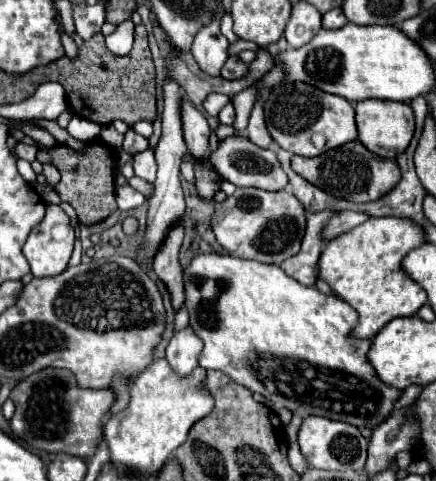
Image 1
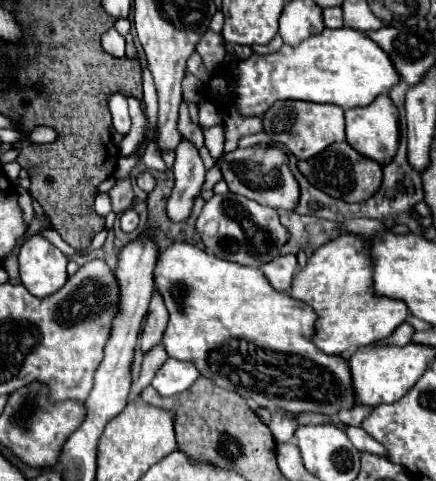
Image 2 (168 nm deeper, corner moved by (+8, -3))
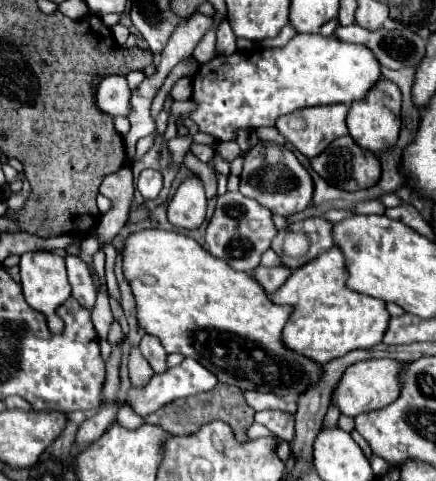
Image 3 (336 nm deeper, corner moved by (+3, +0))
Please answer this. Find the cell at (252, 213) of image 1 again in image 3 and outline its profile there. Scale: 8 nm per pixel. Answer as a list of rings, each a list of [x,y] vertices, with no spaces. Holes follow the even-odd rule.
[[[227,192],[217,198],[217,210],[207,226],[207,252],[219,260],[225,260],[233,270],[251,272],[259,266],[261,254],[271,246],[277,228],[271,220],[271,212],[243,196],[241,192]]]

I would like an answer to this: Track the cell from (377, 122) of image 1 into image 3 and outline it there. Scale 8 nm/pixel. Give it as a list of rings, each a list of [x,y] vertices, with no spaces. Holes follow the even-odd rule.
[[[381,78],[381,80],[377,80],[377,84],[373,84],[373,88],[367,92],[365,98],[355,100],[351,104],[351,110],[347,114],[347,128],[349,128],[349,134],[355,140],[355,144],[379,154],[385,148],[395,144],[395,140],[399,136],[399,126],[401,126],[399,114],[401,114],[401,90],[391,80]]]

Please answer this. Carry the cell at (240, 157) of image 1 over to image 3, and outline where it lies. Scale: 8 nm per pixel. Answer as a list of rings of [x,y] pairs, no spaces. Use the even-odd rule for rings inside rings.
[[[255,146],[247,152],[243,172],[241,172],[241,184],[239,190],[243,196],[257,200],[261,206],[271,210],[273,214],[279,216],[291,216],[297,212],[303,212],[313,198],[313,180],[309,172],[299,164],[293,152],[289,152],[289,168],[285,166],[267,166],[265,158],[261,156],[261,148]]]

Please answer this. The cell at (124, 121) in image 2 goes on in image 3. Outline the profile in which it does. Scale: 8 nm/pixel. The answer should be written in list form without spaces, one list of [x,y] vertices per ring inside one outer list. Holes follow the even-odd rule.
[[[107,76],[97,92],[99,108],[109,116],[129,114],[129,84],[125,76]]]

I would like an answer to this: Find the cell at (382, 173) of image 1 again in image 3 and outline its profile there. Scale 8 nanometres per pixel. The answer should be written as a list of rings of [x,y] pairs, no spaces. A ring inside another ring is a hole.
[[[351,136],[337,138],[325,152],[311,160],[311,166],[323,180],[347,192],[365,190],[381,176],[379,158],[359,148]]]

